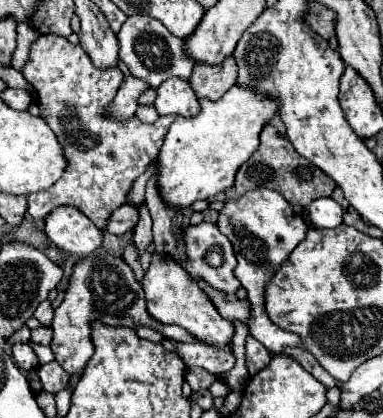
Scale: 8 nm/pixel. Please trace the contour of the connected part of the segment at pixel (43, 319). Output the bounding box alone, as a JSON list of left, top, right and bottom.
[34,300,54,326]

